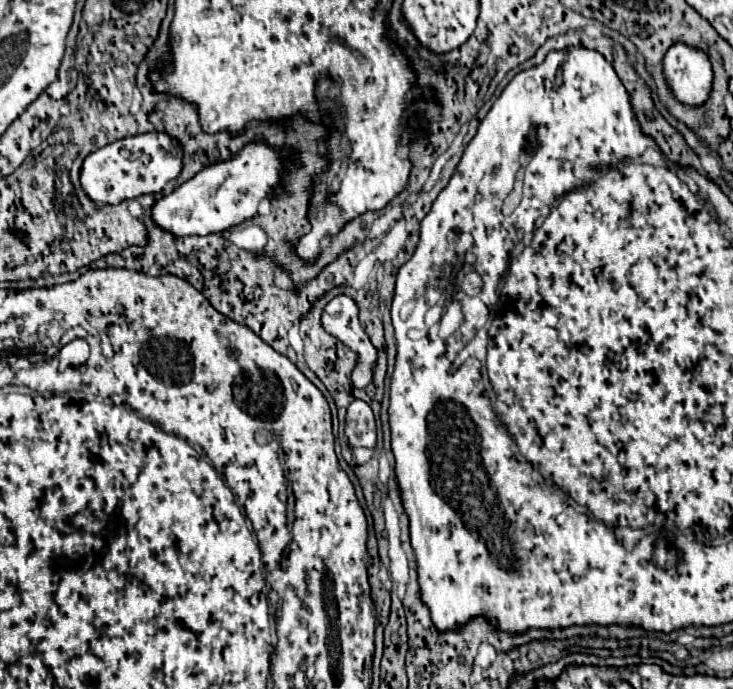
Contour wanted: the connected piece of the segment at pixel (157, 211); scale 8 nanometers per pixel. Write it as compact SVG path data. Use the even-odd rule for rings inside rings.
M264 144L244 146L232 160L212 164L192 180L180 184L172 194L162 196L152 206L152 220L172 236L206 236L224 232L258 214L258 202L264 200L282 176L280 154Z

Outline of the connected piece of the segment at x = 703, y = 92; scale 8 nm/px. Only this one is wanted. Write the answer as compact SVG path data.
M674 44L664 56L664 74L674 96L682 104L698 106L708 100L712 88L712 68L702 50Z

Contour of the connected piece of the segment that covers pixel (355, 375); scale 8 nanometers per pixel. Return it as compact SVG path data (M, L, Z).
M348 296L334 298L322 316L322 326L326 332L336 336L352 352L356 352L356 368L352 370L352 382L356 388L365 388L372 382L374 366L378 360L378 348L370 342L368 334L358 322L358 306Z

